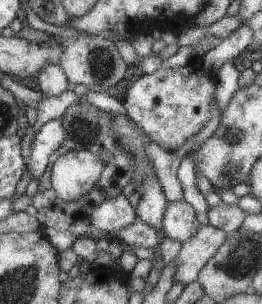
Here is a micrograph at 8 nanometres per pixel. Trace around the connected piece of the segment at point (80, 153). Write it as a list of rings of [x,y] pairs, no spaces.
[[[72,150],[55,161],[51,170],[51,183],[60,201],[67,207],[81,201],[99,181],[105,163],[86,150]]]

